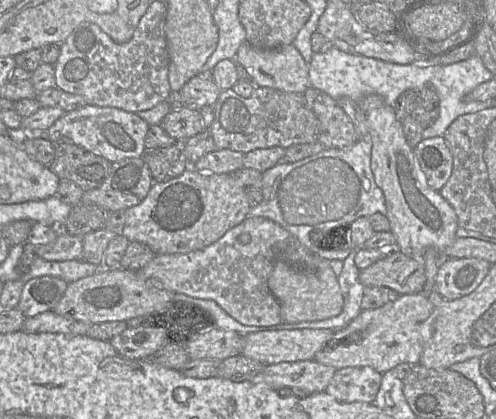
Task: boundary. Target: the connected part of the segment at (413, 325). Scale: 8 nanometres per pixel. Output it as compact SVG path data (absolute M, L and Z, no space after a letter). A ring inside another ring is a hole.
M403 294L384 306L362 310L346 327L336 330L332 339L313 360L337 370L345 367L369 366L384 374L398 364L419 363L422 352L433 335L435 308L427 294ZM352 332L359 334L359 341L342 344L340 341Z

